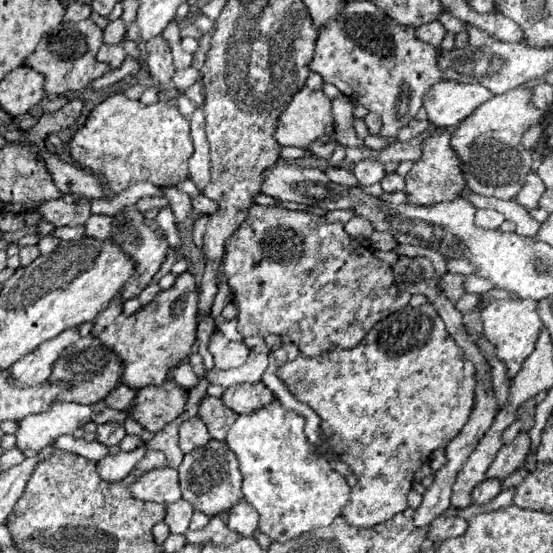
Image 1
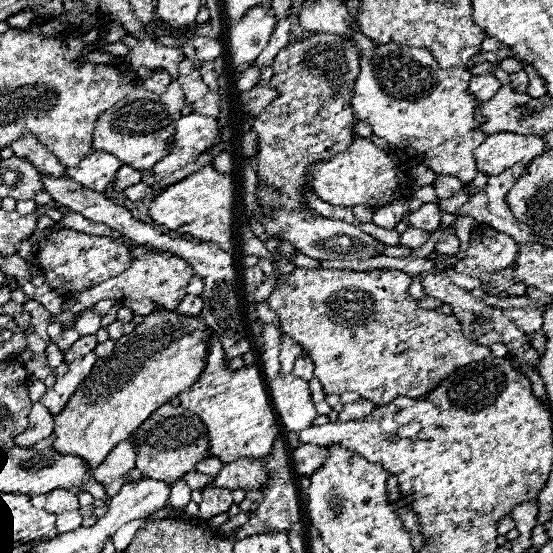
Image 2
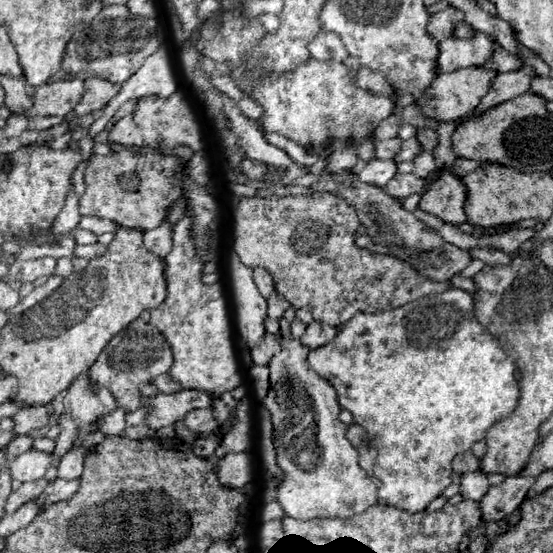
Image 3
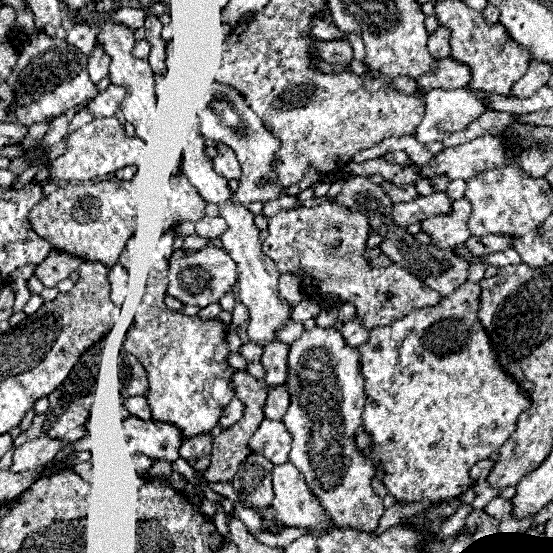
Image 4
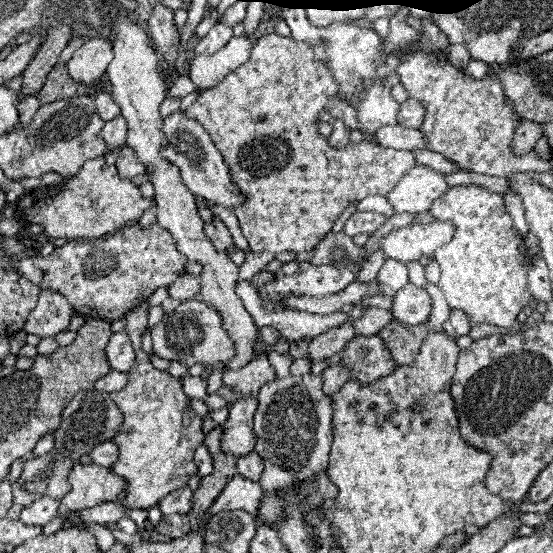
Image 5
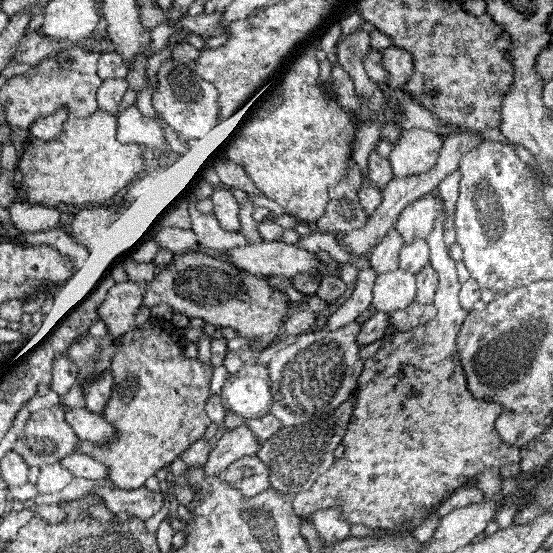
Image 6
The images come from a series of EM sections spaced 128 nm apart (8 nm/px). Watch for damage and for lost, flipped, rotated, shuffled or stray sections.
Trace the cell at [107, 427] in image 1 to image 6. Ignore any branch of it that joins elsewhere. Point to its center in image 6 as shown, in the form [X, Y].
[197, 454]

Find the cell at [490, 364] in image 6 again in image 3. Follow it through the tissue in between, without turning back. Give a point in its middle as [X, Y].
[545, 324]

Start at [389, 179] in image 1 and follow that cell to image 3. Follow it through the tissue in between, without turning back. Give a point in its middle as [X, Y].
[401, 188]

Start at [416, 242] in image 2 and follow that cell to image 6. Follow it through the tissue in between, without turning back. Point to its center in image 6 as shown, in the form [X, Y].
[413, 257]

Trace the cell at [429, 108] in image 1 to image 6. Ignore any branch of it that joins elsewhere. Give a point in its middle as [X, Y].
[417, 152]

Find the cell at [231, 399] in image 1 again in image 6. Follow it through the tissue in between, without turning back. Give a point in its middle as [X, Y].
[265, 427]

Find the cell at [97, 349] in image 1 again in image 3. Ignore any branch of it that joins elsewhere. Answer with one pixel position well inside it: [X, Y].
[136, 355]

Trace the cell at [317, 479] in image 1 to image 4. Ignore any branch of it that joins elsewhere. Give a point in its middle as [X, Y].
[325, 413]

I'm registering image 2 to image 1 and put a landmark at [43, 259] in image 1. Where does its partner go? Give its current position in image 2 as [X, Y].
[139, 333]

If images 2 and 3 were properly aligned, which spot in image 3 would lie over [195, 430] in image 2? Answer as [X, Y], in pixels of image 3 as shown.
[168, 352]

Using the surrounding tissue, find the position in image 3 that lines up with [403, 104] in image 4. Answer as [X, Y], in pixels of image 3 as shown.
[385, 91]

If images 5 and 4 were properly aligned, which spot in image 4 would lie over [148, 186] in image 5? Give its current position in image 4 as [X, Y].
[130, 129]

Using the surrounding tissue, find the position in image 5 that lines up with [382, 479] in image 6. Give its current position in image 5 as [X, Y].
[369, 528]

